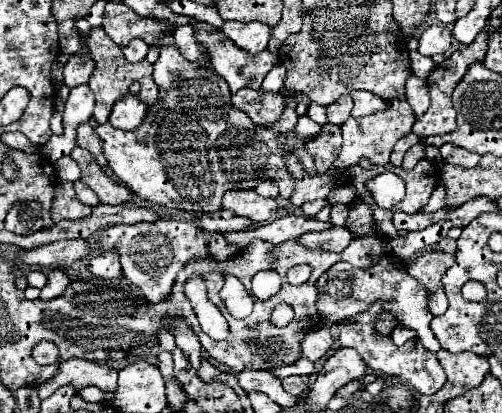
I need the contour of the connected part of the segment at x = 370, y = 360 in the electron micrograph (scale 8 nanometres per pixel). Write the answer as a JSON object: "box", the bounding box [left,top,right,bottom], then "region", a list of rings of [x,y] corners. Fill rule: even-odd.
{"box":[337,303,445,395],"region":[[[371,303],[371,307],[367,311],[341,321],[339,323],[339,335],[337,335],[339,345],[341,347],[355,347],[357,353],[361,355],[361,359],[365,361],[365,365],[373,371],[397,375],[403,381],[407,381],[417,393],[423,393],[423,395],[435,393],[445,383],[445,371],[439,365],[435,353],[425,349],[418,338],[410,339],[403,346],[397,347],[393,343],[391,335],[381,335],[375,329],[375,321],[379,319],[381,311],[383,311],[381,303]],[[347,333],[351,333],[351,335],[347,335]]]}

